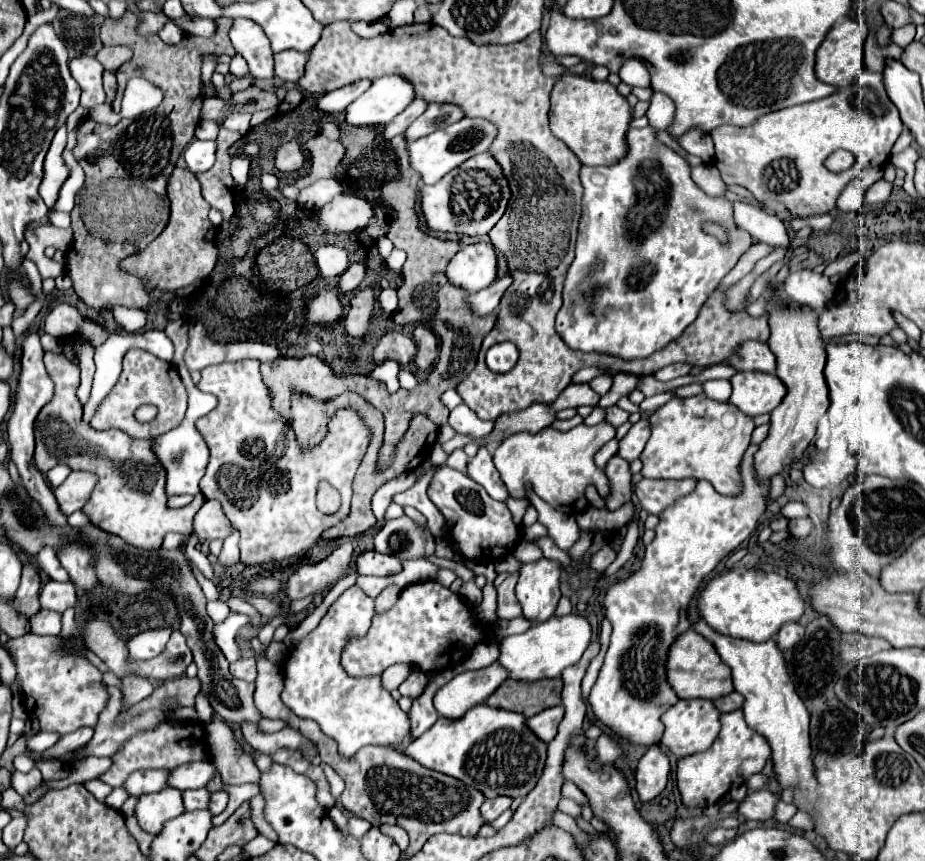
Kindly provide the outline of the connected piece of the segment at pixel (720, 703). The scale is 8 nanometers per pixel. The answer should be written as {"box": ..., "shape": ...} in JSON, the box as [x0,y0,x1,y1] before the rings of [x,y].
{"box":[714,691,744,713],"shape":[[[734,691],[734,693],[730,693],[728,697],[716,699],[714,703],[716,703],[716,707],[718,707],[722,713],[726,713],[726,711],[736,711],[736,709],[740,709],[740,707],[744,705],[744,697]]]}

